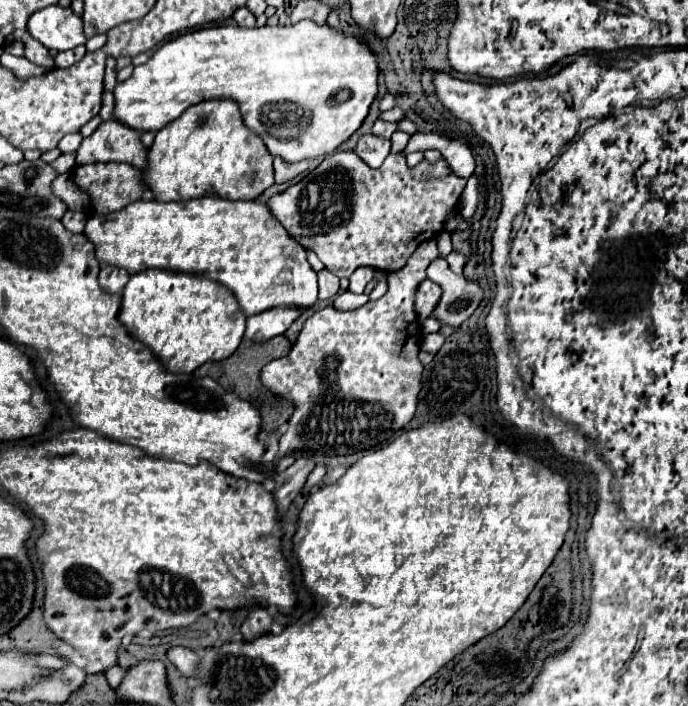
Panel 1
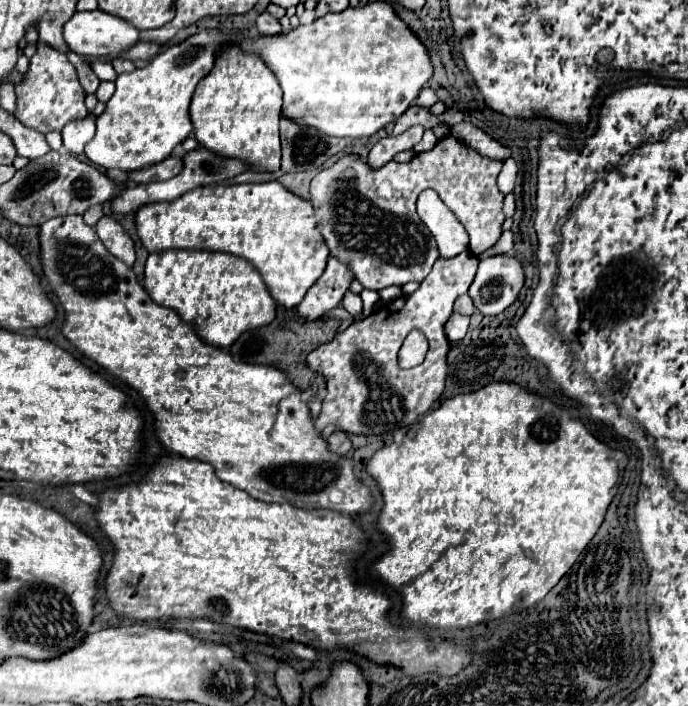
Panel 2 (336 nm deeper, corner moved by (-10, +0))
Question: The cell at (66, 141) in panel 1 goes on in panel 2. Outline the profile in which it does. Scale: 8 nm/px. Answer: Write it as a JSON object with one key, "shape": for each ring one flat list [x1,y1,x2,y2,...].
{"shape":[[87,117,83,121,71,121,61,131,63,135,63,147,71,155,81,155,83,147,93,139,95,135,95,117]]}

